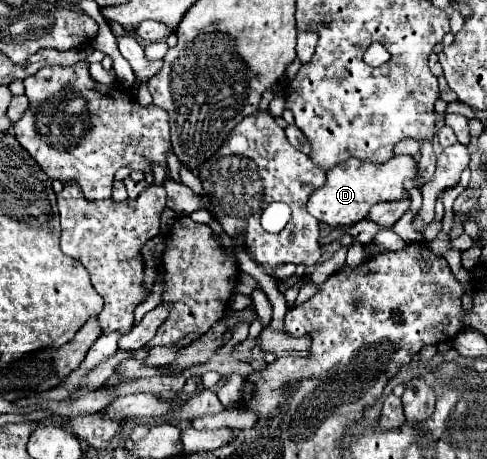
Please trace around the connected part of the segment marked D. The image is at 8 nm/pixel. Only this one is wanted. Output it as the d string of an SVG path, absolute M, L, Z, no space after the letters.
M393 157L391 161L387 163L365 163L365 161L359 161L359 159L347 159L343 163L337 163L333 169L327 171L327 181L323 187L315 189L307 201L307 211L321 223L329 223L331 227L351 227L355 225L357 221L365 219L365 215L369 213L369 209L375 205L375 203L381 203L381 201L399 201L405 193L403 189L403 181L405 179L413 179L417 173L417 163L415 159L411 157Z

